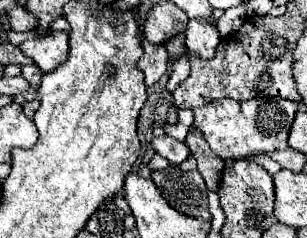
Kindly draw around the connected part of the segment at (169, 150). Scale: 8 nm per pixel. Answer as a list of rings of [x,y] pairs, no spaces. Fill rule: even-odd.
[[[154,137],[152,147],[154,147],[154,151],[158,155],[166,157],[174,165],[182,163],[190,155],[190,149],[186,147],[186,143],[180,143],[180,141],[172,139],[172,137]]]

